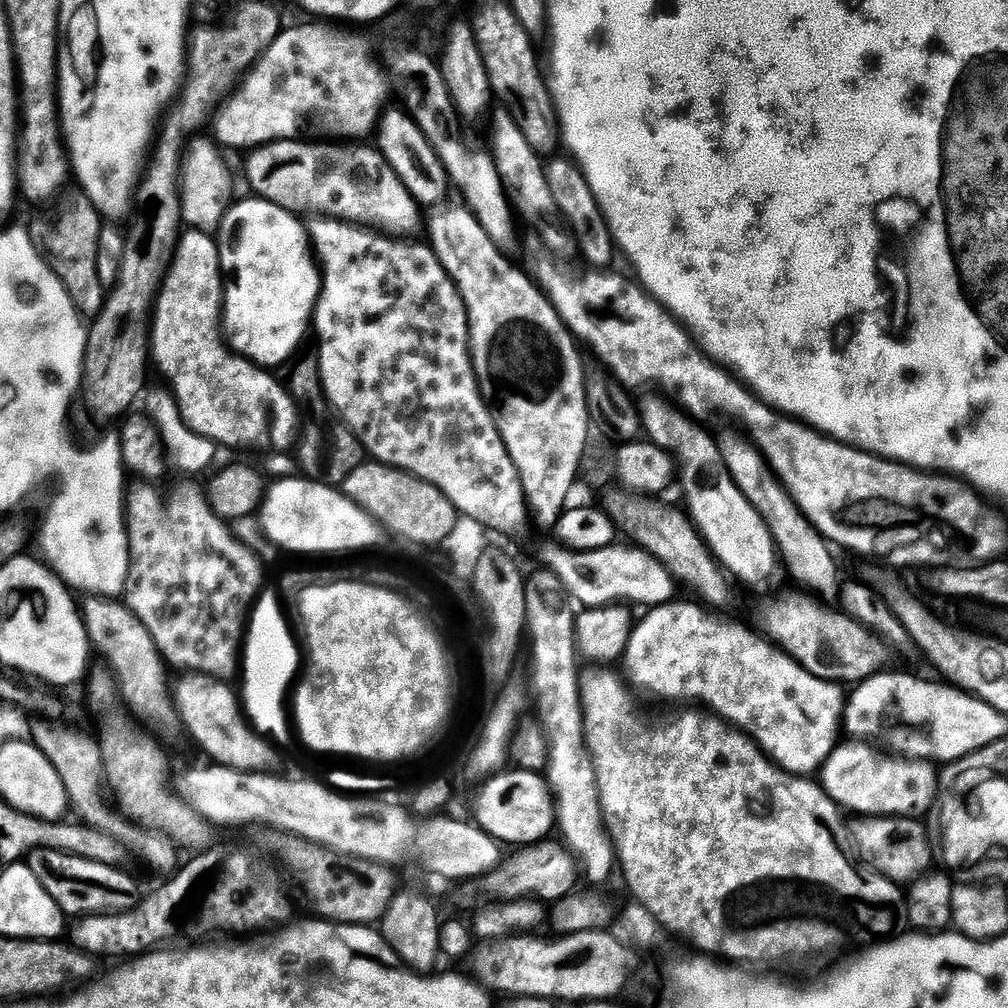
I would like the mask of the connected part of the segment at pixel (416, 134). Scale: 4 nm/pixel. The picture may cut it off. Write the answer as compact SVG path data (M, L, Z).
M399 107L396 108L390 109L388 113L385 111L379 117L379 152L388 161L388 164L396 172L398 178L404 183L406 190L418 205L425 206L428 202L430 202L429 204L435 203L444 198L442 196L448 188L450 190L448 171L442 166L438 154L430 146L430 142L426 142L426 134L422 134L422 130L407 112Z

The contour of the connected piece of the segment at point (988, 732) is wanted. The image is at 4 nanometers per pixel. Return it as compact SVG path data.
M881 670L875 676L861 680L855 685L852 697L847 697L842 713L842 728L853 737L856 732L868 732L868 728L876 728L880 724L880 716L884 712L892 712L892 708L900 708L900 716L908 720L908 724L920 724L928 736L936 736L936 740L975 740L979 744L992 744L992 712L990 706L969 693L960 691L955 686L945 683L931 684L928 680L919 680L908 672L887 672Z

